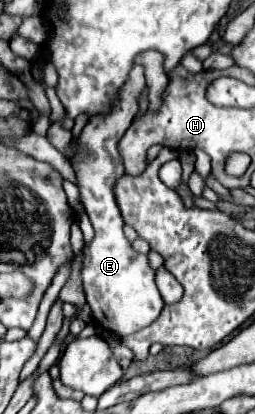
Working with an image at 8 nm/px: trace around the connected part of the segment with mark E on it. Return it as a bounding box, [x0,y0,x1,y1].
[71,66,165,338]

